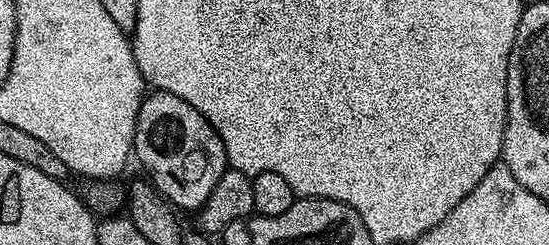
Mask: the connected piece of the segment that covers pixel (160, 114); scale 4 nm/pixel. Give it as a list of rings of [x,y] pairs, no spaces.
[[[154,91],[141,101],[137,125],[133,135],[133,152],[146,168],[148,179],[161,191],[161,195],[178,210],[199,210],[215,190],[215,182],[225,172],[225,147],[217,132],[183,98],[170,92]]]

